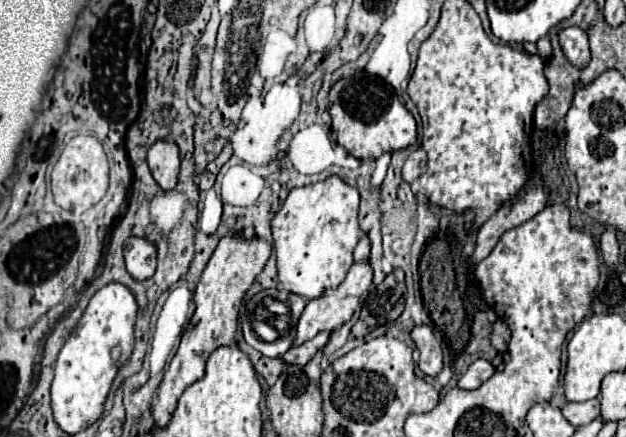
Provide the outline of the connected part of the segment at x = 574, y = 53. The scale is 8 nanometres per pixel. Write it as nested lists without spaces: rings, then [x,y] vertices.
[[[567,27],[567,29],[561,29],[559,31],[559,45],[563,49],[563,55],[565,59],[583,69],[589,65],[591,61],[591,49],[589,49],[589,39],[585,35],[583,29],[579,27]]]

